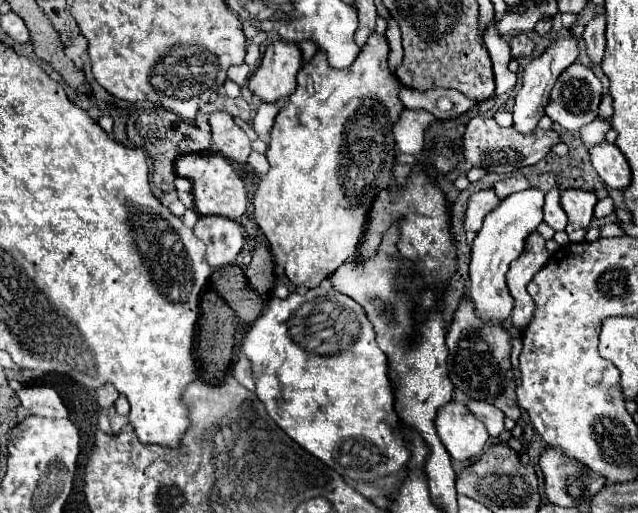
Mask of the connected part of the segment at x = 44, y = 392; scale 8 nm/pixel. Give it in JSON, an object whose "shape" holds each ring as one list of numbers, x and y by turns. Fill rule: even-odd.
{"shape":[[27,386,17,392,21,406,41,418,67,418,69,412,59,394,49,386]]}

